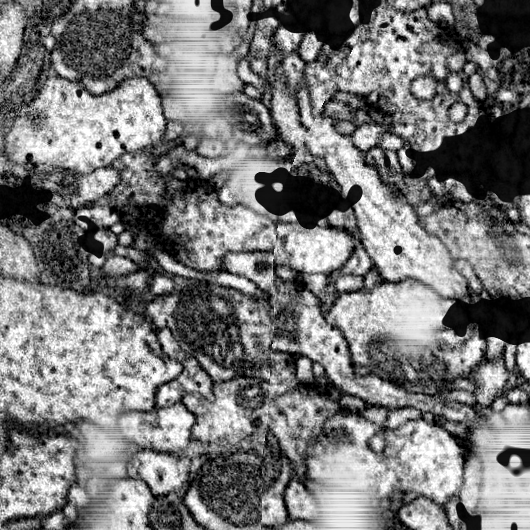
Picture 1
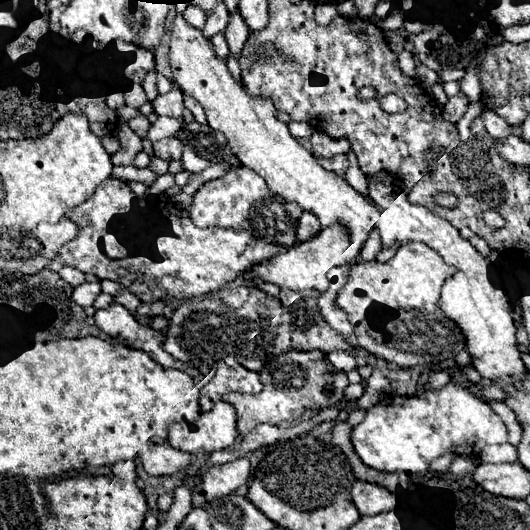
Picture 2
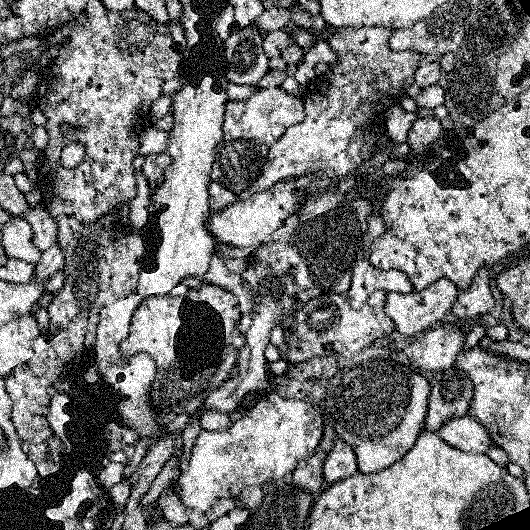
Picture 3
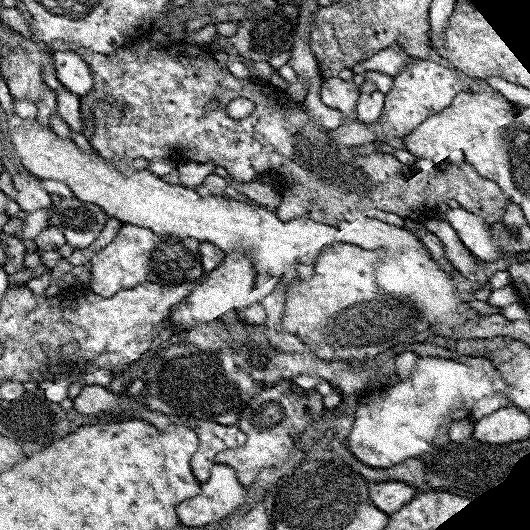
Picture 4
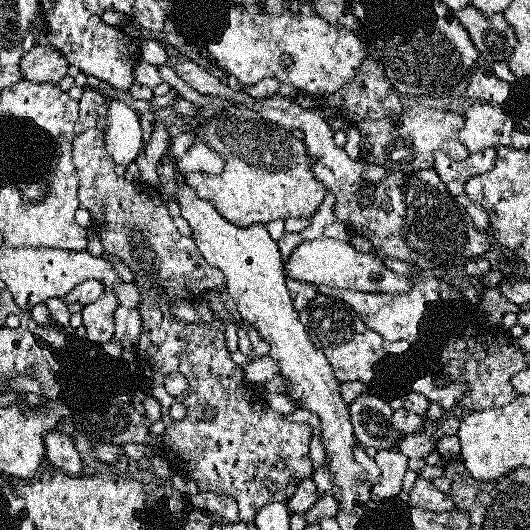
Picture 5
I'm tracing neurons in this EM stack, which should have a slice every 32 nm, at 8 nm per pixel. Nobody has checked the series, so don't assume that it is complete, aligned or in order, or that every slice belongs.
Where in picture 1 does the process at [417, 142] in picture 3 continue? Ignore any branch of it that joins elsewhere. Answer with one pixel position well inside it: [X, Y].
[114, 263]

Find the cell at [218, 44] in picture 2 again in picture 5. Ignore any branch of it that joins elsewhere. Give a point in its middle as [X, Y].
[323, 477]

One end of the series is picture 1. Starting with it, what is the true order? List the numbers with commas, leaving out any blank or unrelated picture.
1, 5, 3, 4, 2

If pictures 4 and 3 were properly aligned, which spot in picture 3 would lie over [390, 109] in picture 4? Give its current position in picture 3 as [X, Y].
[6, 289]

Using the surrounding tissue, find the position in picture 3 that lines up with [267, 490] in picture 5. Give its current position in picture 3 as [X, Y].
[122, 25]

